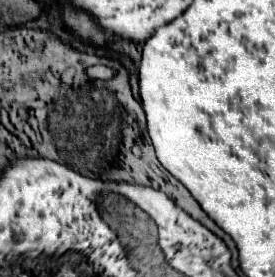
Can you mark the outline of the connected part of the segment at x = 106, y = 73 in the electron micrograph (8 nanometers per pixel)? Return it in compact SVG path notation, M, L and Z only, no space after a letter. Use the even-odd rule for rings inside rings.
M95 65L95 67L87 69L87 75L93 79L111 79L117 75L117 71L111 67L105 67L105 65Z

